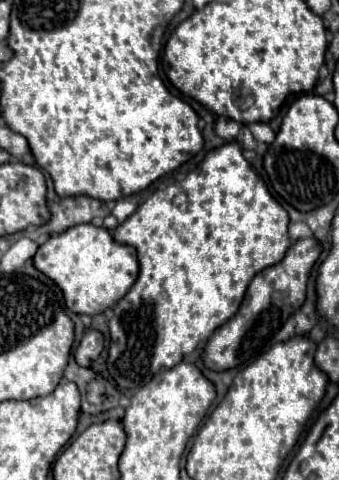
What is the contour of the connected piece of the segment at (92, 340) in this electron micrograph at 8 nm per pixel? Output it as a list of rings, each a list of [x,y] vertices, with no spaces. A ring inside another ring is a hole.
[[[87,330],[83,336],[83,344],[79,344],[79,348],[75,350],[77,364],[89,366],[93,360],[97,360],[101,356],[103,348],[105,348],[103,334],[99,330]]]

